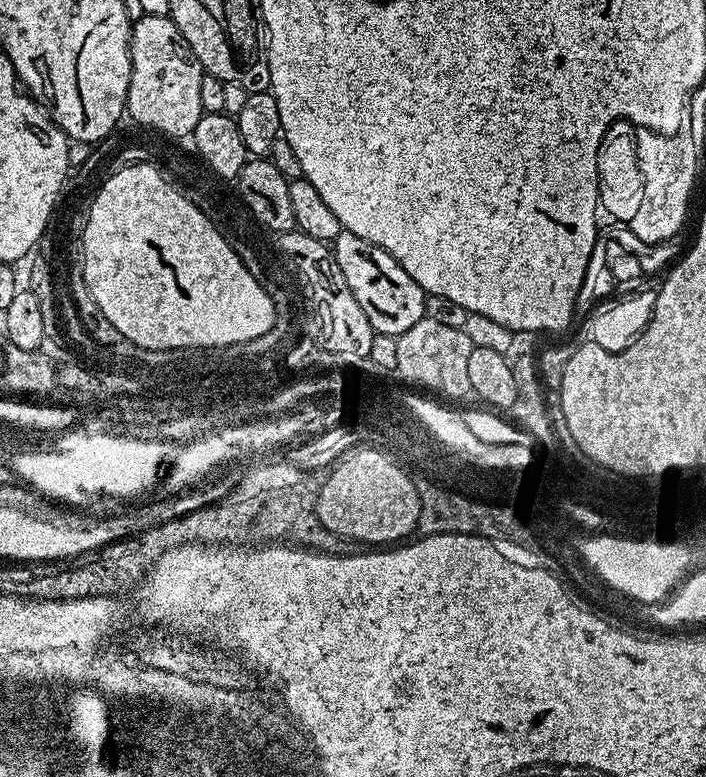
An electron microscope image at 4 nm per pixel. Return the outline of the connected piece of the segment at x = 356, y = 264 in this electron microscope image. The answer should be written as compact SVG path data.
M342 230L334 242L334 251L338 270L342 270L346 286L350 286L350 294L358 298L358 306L362 306L362 314L366 314L373 333L400 337L425 317L425 292L394 258L390 258L390 254L386 254L386 250L358 238L358 234Z

